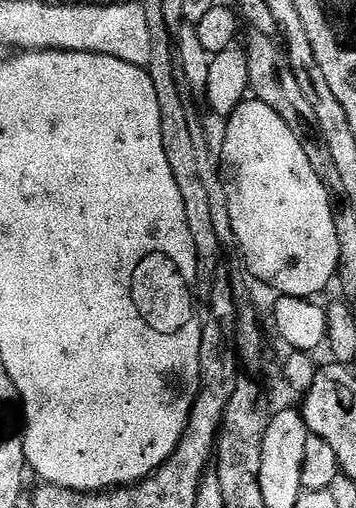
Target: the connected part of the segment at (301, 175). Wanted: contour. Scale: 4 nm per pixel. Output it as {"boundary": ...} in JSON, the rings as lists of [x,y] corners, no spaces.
{"boundary":[[[246,99],[238,105],[226,121],[226,141],[223,143],[224,173],[228,178],[227,195],[228,195],[228,211],[232,215],[232,227],[236,231],[236,239],[238,247],[242,251],[243,257],[246,259],[246,267],[250,270],[255,278],[258,277],[266,285],[271,285],[277,292],[282,295],[303,297],[314,299],[317,293],[322,293],[330,285],[330,280],[338,277],[338,264],[340,263],[340,239],[336,231],[335,206],[330,206],[332,194],[326,185],[320,179],[320,175],[312,167],[312,163],[306,154],[306,146],[291,131],[288,123],[284,123],[284,119],[280,119],[280,115],[276,115],[276,111],[272,111],[272,107],[268,107],[268,103],[257,99]]]}

